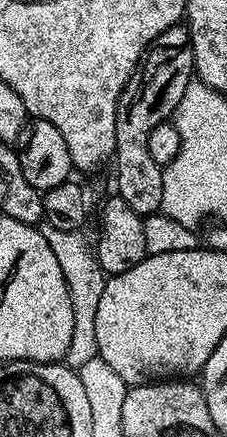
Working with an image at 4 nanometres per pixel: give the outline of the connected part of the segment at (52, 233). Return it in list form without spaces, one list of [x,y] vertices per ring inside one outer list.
[[[40,221],[39,234],[49,243],[53,255],[57,255],[57,264],[61,267],[61,275],[67,284],[69,299],[73,303],[73,339],[69,339],[65,364],[68,369],[78,371],[89,359],[99,356],[97,347],[97,303],[101,303],[101,291],[107,285],[107,277],[99,260],[95,258],[95,251],[88,241],[86,232],[74,229],[61,231],[61,227],[53,227],[47,221]]]

